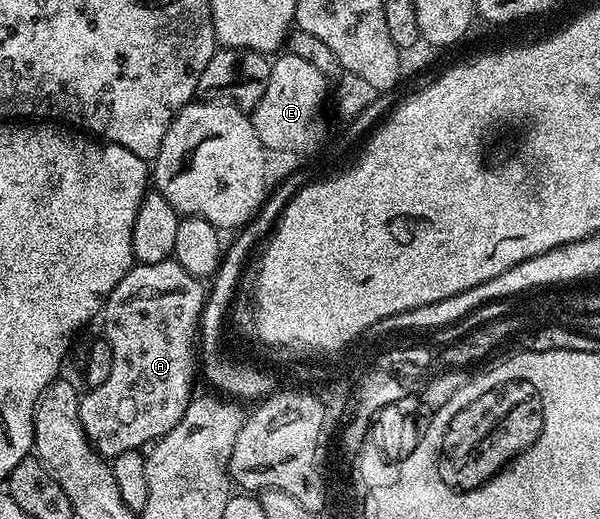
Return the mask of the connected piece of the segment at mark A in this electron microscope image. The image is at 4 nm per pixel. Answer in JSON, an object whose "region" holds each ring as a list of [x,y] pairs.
{"region":[[[170,259],[150,265],[134,264],[105,300],[103,340],[111,347],[111,375],[107,375],[107,383],[99,383],[99,387],[89,389],[87,395],[81,397],[81,422],[89,441],[102,457],[114,459],[123,452],[140,450],[164,437],[183,419],[195,393],[195,342],[199,337],[206,292],[202,278],[193,277],[183,271],[179,262]]]}

